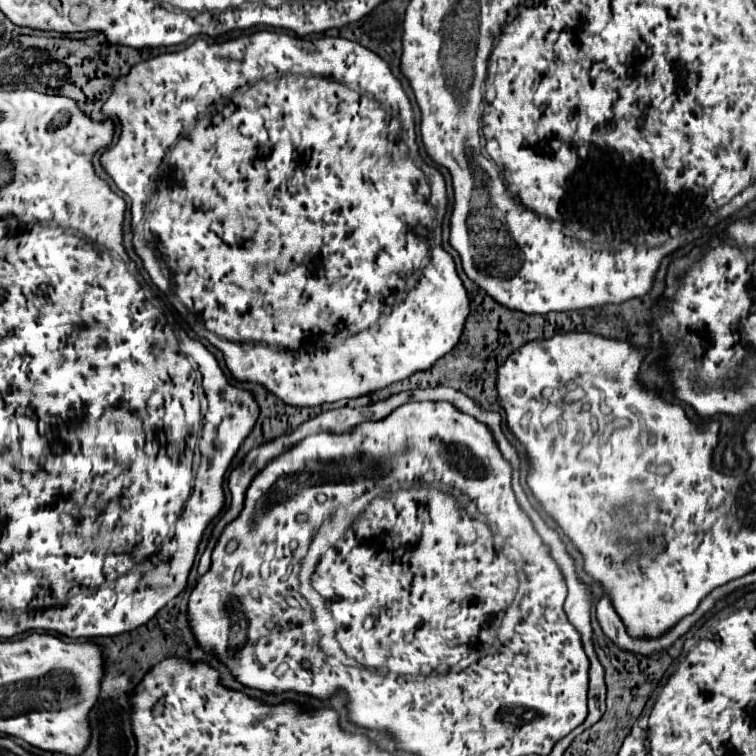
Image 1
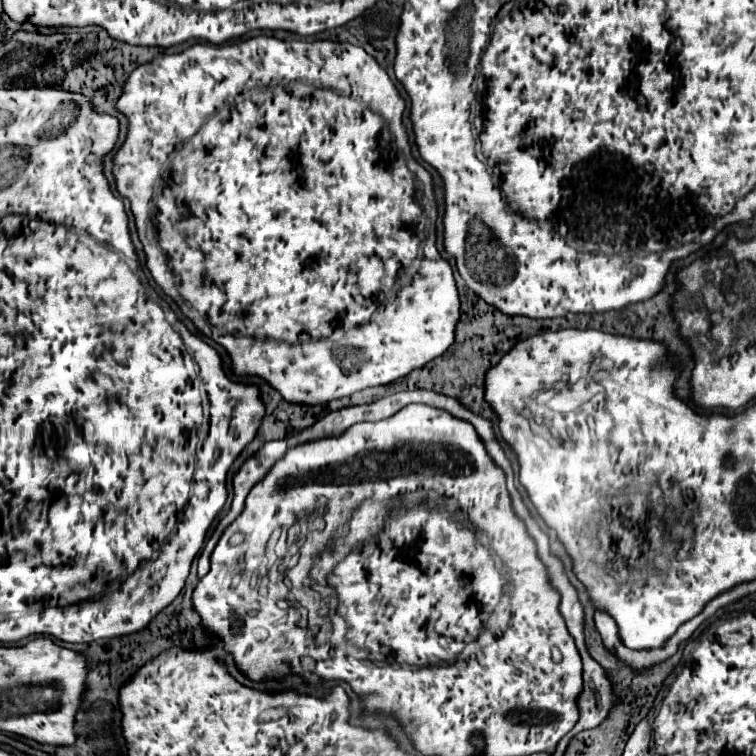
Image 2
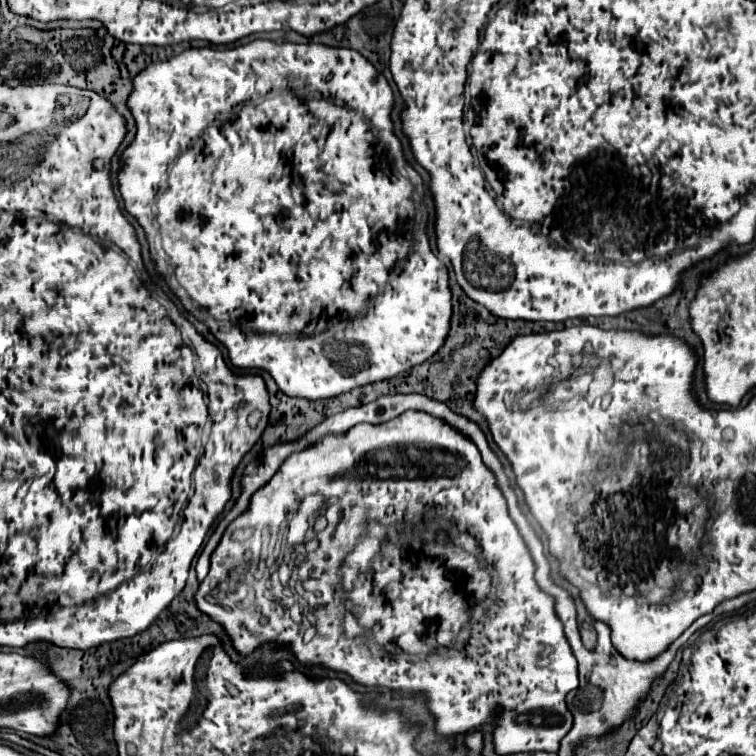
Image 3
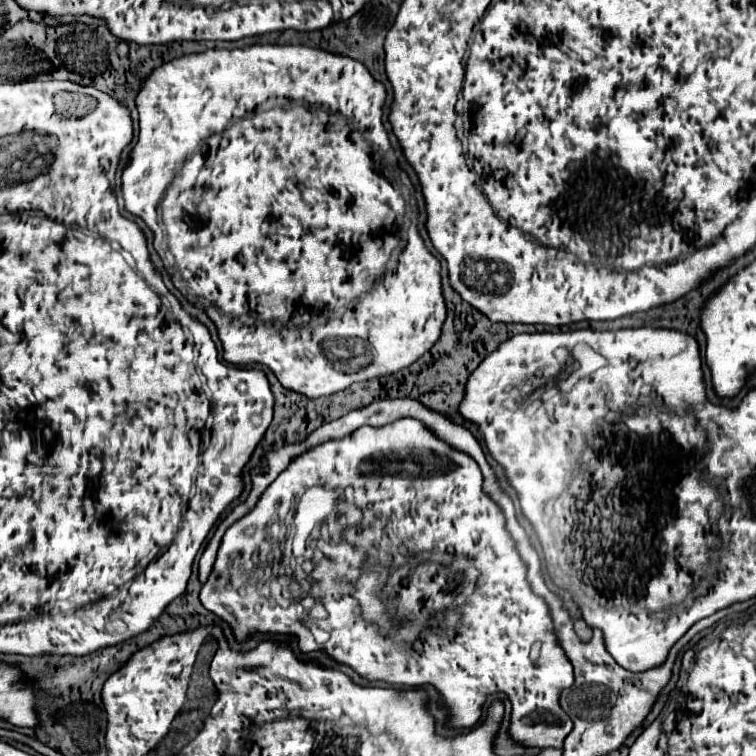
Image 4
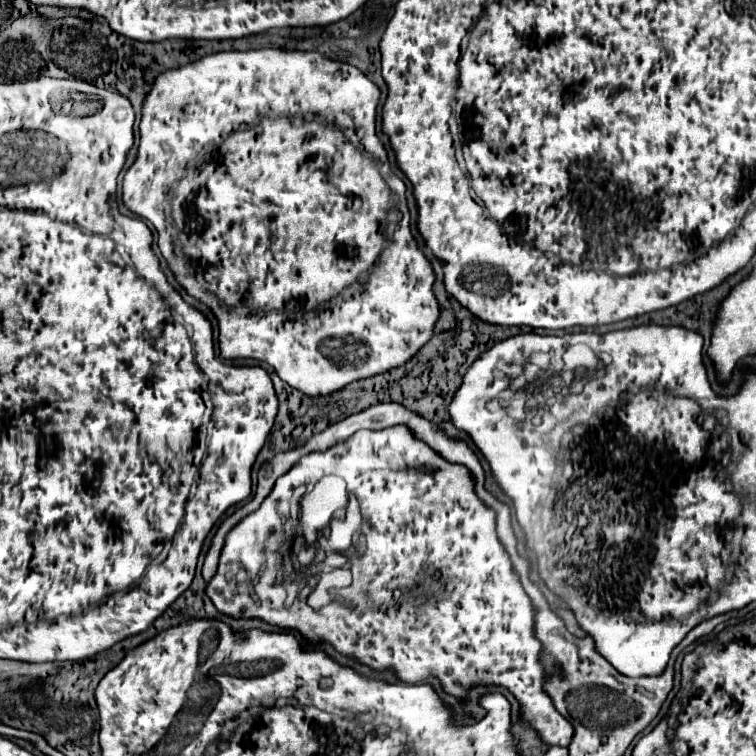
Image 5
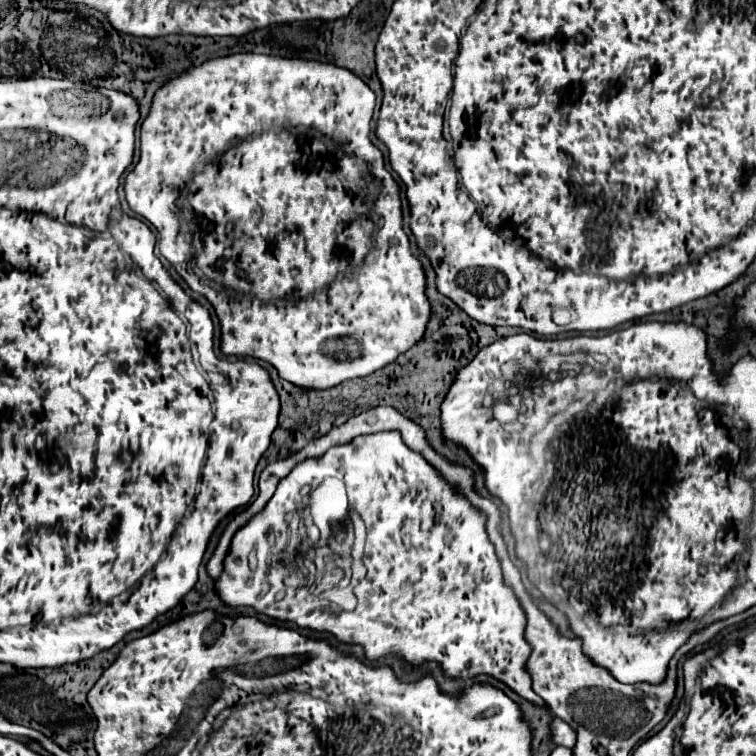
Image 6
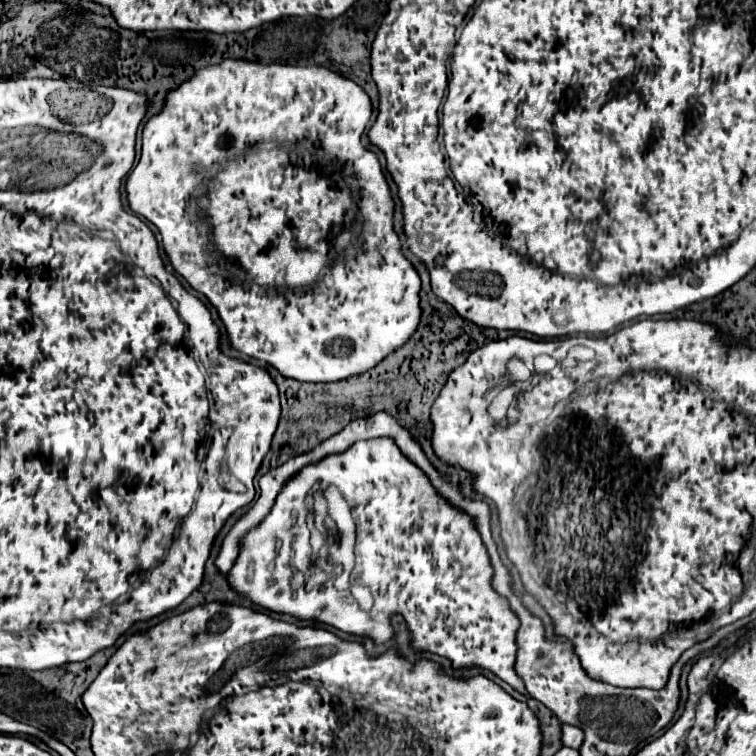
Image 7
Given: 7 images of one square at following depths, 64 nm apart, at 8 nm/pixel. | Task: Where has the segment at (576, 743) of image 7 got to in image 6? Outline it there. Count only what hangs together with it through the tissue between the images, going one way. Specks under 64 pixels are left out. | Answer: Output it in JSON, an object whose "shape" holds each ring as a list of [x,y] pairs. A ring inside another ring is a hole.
{"shape":[[[556,716],[550,722],[550,734],[552,734],[554,744],[566,746],[566,748],[572,748],[576,744],[576,732],[564,720],[560,720]]]}

